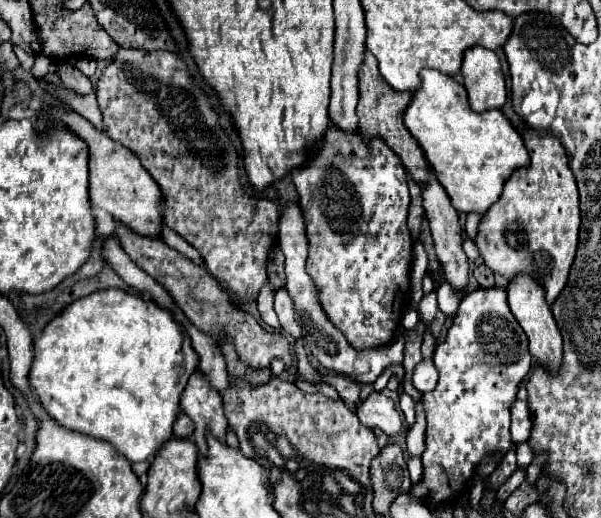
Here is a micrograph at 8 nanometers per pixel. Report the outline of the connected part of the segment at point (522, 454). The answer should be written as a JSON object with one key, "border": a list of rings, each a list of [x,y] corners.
{"border":[[[523,442],[517,446],[517,466],[519,468],[527,468],[533,460],[533,450],[527,442]]]}

